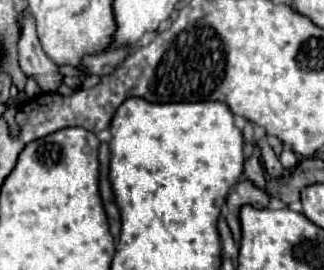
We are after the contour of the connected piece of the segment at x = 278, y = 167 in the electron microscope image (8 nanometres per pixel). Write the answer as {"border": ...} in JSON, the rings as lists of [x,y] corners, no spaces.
{"border":[[[260,138],[260,140],[256,140],[256,146],[260,148],[262,162],[264,162],[264,168],[266,168],[266,172],[270,174],[270,178],[280,178],[284,168],[282,168],[282,164],[280,164],[278,156],[274,154],[274,150],[270,148],[270,144],[266,142],[266,138]]]}

